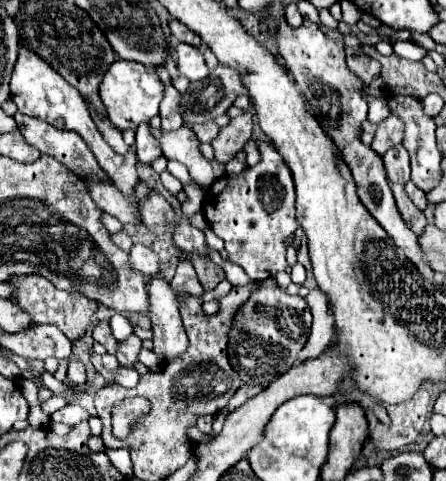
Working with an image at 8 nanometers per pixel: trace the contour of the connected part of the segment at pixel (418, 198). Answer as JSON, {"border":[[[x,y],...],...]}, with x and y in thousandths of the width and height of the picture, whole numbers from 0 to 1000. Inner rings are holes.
{"border":[[[915,378],[915,383],[910,383],[910,399],[924,407],[928,424],[933,424],[942,437],[951,437],[951,432],[955,432],[955,424],[960,424],[960,420],[955,420],[955,403],[951,403],[937,387],[928,387],[924,378]]]}

